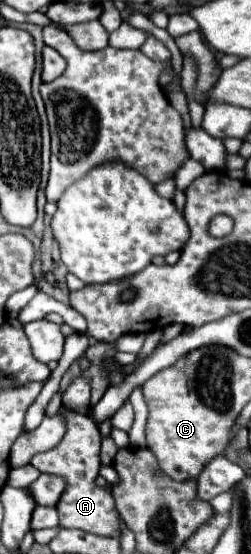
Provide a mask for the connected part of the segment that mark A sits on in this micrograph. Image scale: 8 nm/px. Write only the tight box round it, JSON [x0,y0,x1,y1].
[31,407,119,537]

